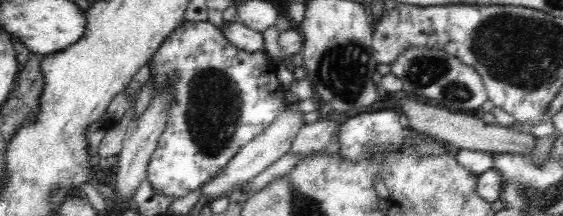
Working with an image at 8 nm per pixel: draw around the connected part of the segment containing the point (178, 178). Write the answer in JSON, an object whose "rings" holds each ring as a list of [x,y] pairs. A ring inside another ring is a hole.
{"rings":[[[184,21],[178,25],[162,41],[148,65],[155,78],[154,93],[162,86],[174,84],[174,101],[170,103],[170,115],[151,155],[146,177],[154,192],[174,196],[174,199],[200,190],[206,181],[214,179],[237,151],[260,135],[288,105],[286,89],[277,79],[276,61],[268,57],[264,50],[248,53],[238,49],[228,41],[220,28],[209,21]]]}

